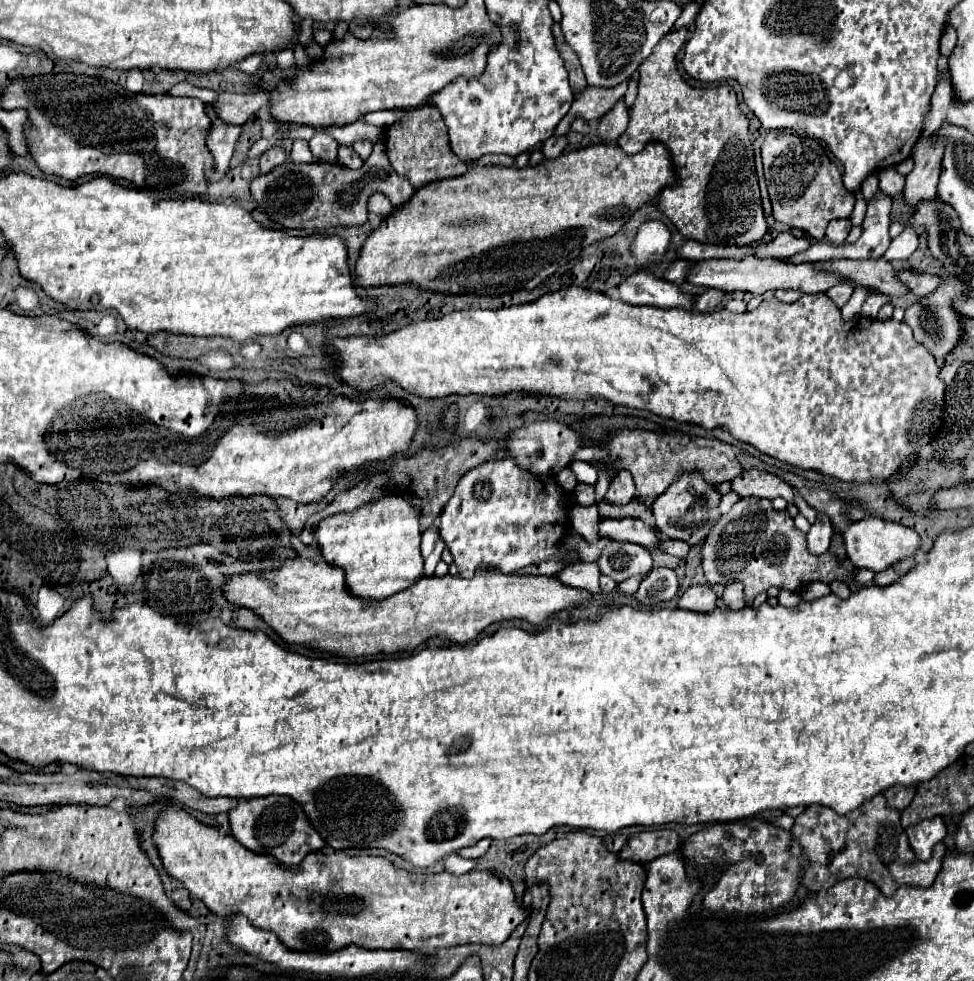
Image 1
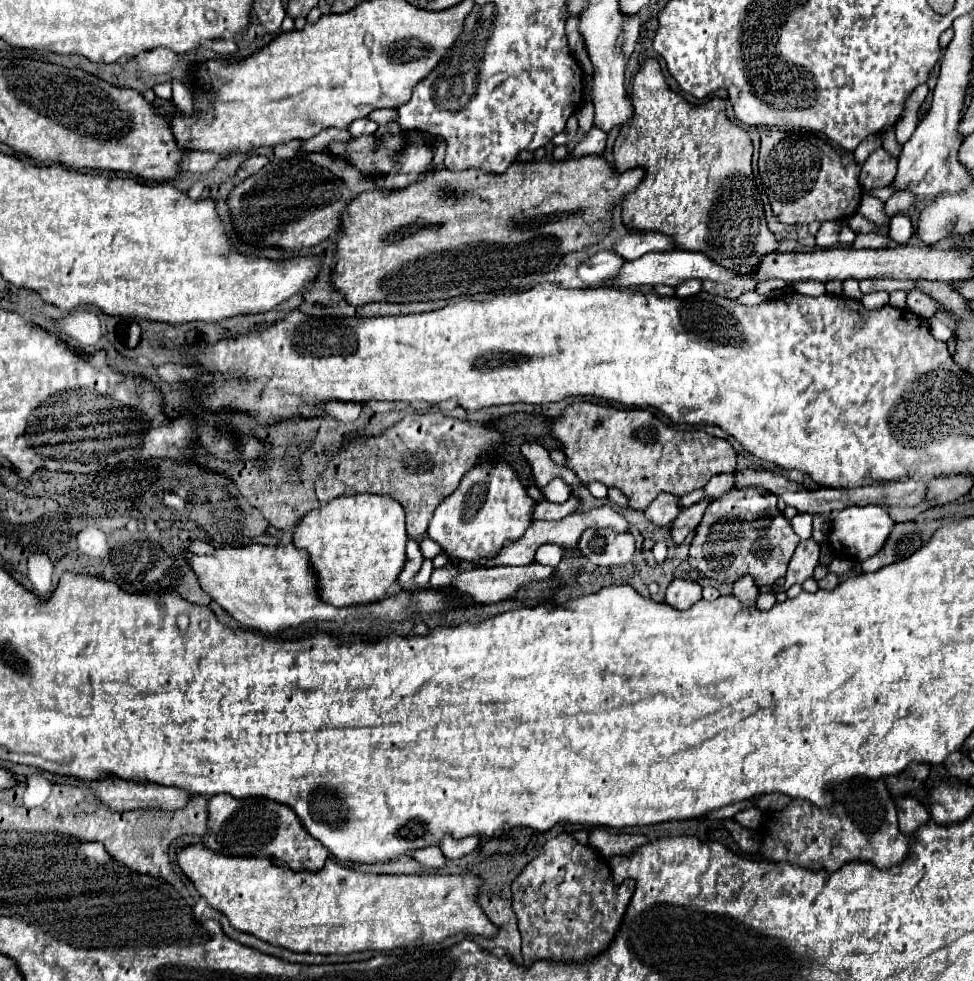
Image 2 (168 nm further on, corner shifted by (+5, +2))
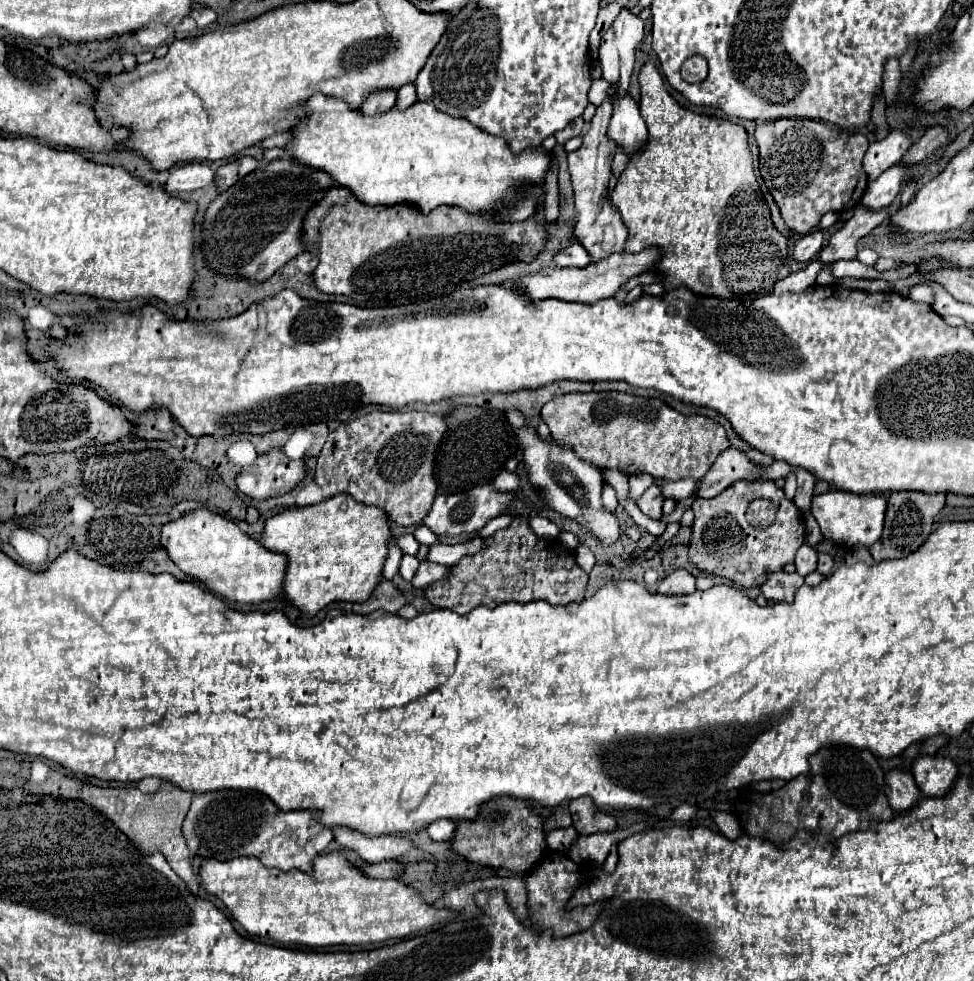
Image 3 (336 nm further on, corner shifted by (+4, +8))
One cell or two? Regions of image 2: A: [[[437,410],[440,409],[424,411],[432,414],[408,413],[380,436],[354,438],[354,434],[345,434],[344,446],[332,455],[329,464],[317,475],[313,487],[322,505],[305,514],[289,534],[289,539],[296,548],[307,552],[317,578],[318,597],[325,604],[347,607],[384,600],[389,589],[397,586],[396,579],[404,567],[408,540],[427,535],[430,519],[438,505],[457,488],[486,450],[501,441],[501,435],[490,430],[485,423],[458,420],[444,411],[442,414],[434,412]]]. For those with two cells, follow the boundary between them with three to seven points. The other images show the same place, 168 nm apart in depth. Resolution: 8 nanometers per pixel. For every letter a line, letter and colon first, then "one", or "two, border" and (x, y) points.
A: two, border (322, 504), (338, 495), (350, 492), (389, 495), (403, 509), (405, 529), (409, 538)

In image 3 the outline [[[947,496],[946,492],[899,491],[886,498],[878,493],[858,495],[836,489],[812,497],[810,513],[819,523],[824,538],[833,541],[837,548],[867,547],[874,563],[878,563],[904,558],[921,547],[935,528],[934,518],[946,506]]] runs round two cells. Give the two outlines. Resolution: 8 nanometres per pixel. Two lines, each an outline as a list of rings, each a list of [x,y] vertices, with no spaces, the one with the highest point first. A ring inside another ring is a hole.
[[[836,489],[812,497],[810,513],[815,516],[815,520],[819,523],[824,538],[833,541],[837,548],[850,550],[863,546],[870,549],[875,542],[881,539],[887,505],[888,499],[878,493],[858,495]]]
[[[899,491],[890,493],[881,539],[870,547],[874,563],[887,559],[898,559],[915,552],[925,543],[935,528],[934,518],[946,506],[948,493],[921,491]]]

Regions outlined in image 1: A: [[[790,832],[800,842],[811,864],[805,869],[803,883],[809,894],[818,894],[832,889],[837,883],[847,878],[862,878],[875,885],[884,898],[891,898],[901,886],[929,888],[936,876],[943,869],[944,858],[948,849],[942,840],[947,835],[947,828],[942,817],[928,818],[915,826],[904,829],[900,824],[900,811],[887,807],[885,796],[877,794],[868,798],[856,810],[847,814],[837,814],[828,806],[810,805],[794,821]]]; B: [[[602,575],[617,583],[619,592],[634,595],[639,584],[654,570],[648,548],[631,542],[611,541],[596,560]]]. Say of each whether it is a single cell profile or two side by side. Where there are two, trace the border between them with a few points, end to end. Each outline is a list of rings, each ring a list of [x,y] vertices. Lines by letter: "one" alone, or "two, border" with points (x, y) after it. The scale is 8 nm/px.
A: two, border (905, 829), (909, 849), (916, 860), (928, 859), (932, 848), (941, 843)
B: two, border (647, 574), (631, 575), (618, 584)

